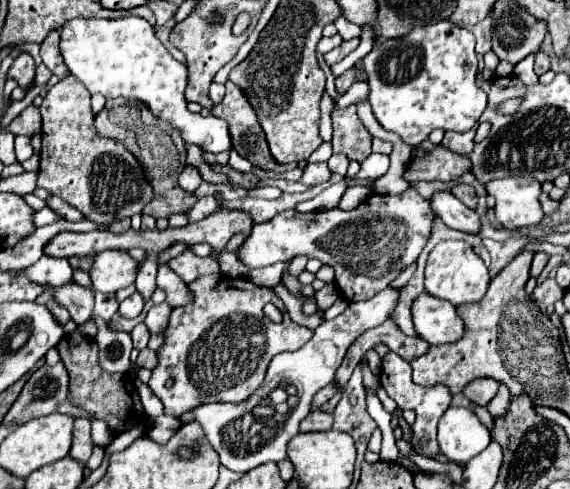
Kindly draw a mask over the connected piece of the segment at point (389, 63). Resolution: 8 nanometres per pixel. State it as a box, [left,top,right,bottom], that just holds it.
[362,21,486,147]

